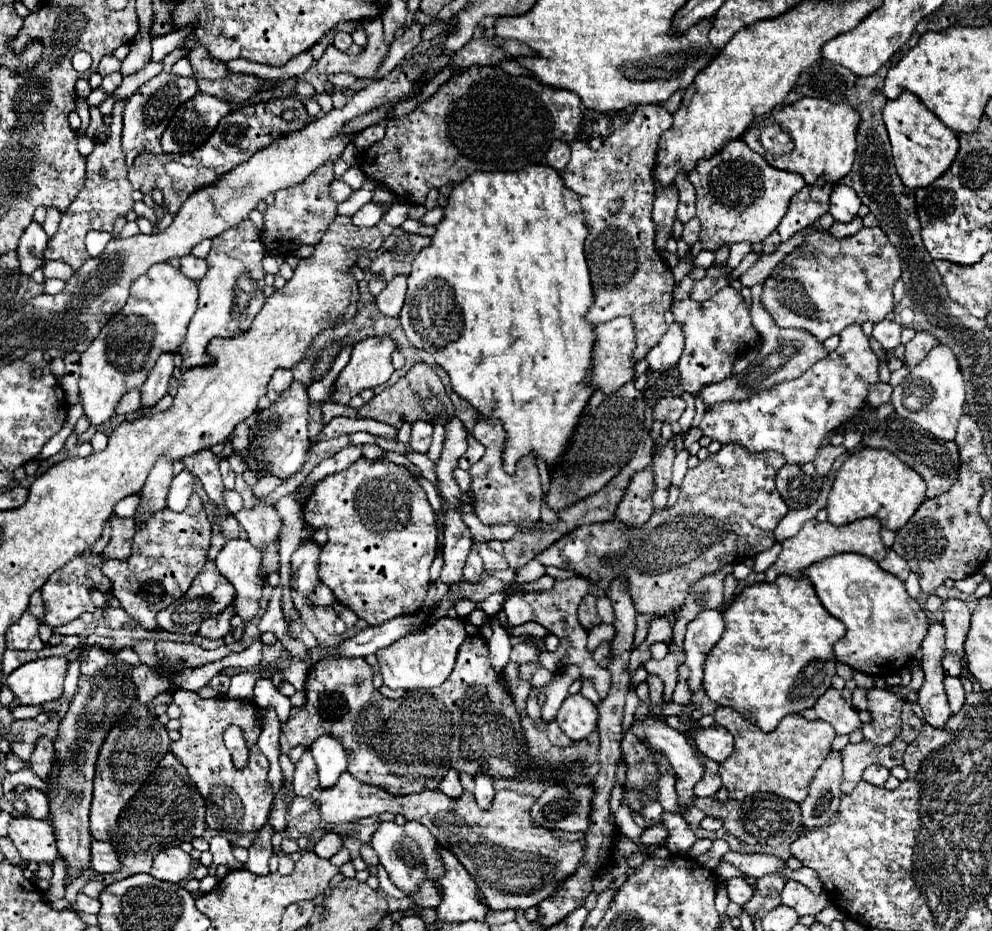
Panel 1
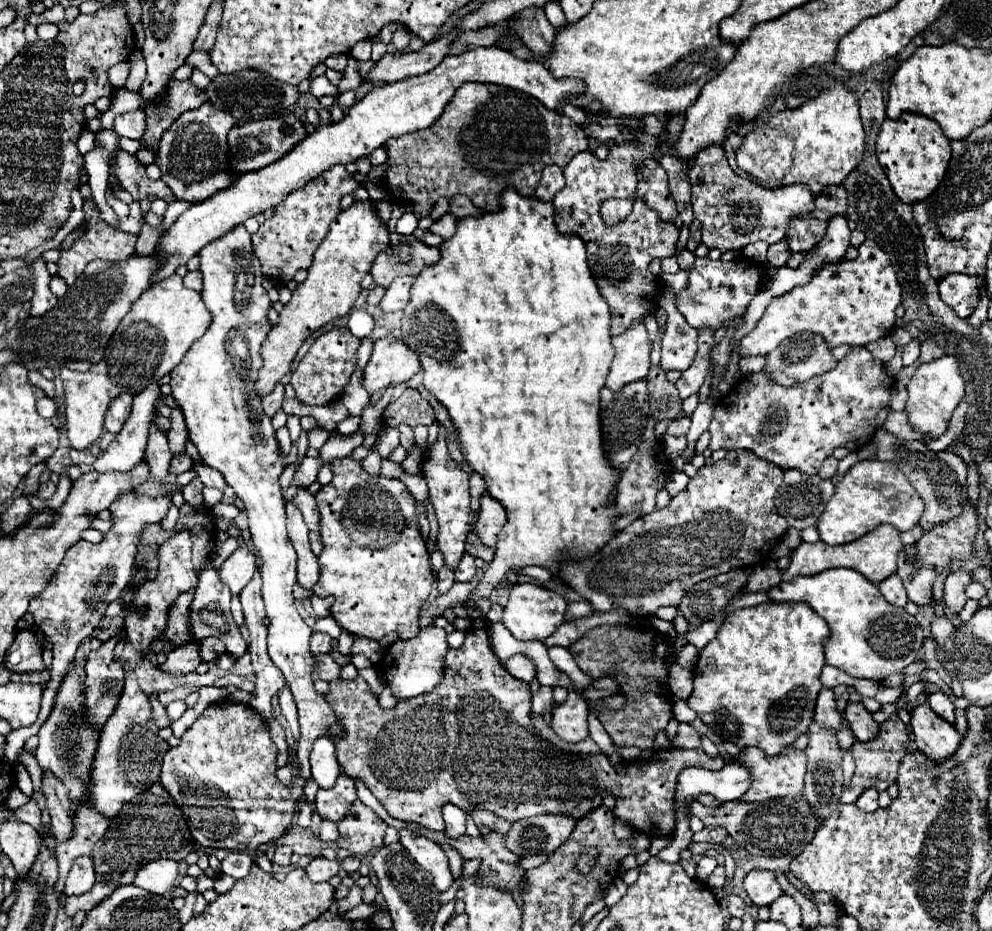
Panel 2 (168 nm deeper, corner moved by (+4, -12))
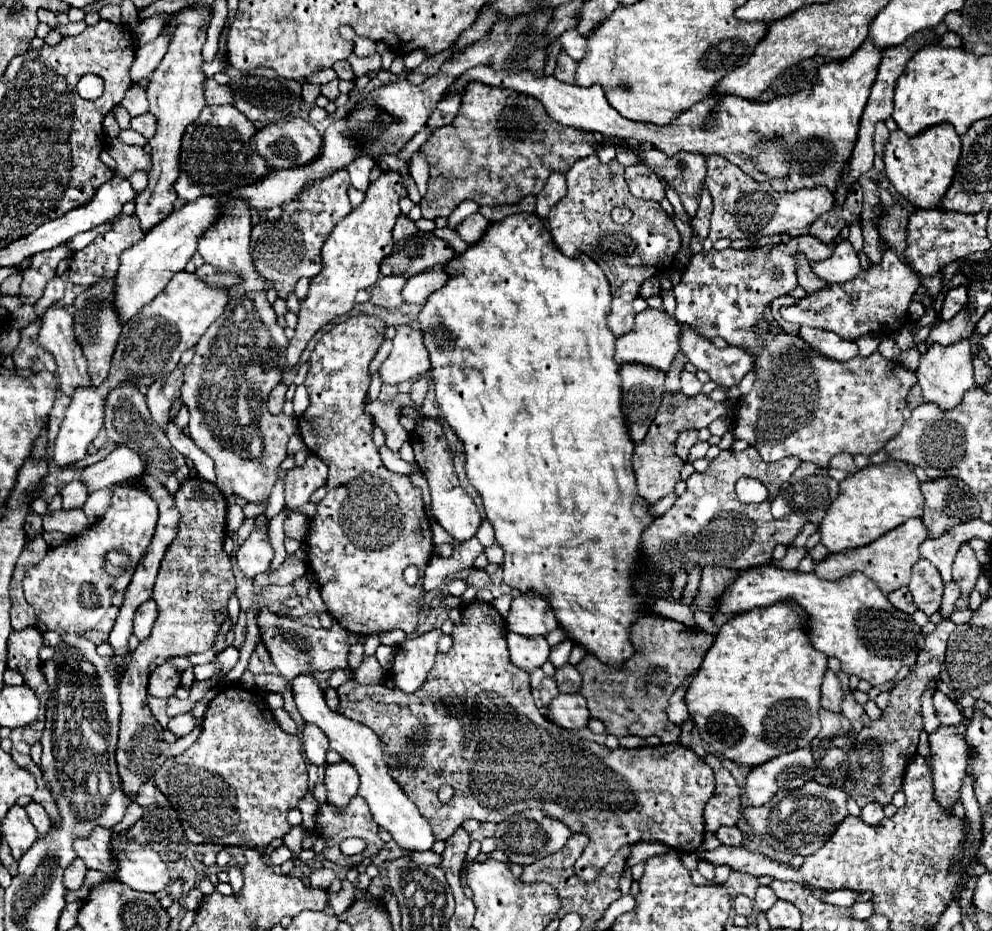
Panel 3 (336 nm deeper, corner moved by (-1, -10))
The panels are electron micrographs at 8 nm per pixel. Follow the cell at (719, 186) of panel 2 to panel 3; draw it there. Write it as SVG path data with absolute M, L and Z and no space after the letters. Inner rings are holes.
M717 154L707 156L707 176L705 176L703 188L707 188L711 198L713 198L711 232L709 232L709 240L713 240L713 242L719 238L737 240L737 238L763 238L763 236L777 236L777 234L797 234L803 228L811 226L821 214L831 210L835 204L835 198L831 196L831 192L825 186L817 186L811 190L803 188L797 192L777 192L777 190L773 190L773 186L769 182L755 182L739 166L731 164L729 160L725 160L723 156L717 156Z

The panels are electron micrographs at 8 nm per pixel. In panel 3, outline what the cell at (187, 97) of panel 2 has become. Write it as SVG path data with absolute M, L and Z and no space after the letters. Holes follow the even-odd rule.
M207 78L203 88L207 104L231 104L231 90L227 90L227 86L221 86L213 78Z

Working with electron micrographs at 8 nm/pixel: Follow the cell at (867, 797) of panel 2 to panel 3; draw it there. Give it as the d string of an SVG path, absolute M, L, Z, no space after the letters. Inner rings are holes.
M869 802L861 808L861 820L875 826L883 820L883 806L879 802Z

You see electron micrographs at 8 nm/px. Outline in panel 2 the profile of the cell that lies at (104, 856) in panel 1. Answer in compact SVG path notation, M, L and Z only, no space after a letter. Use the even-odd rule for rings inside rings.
M80 856L72 862L70 874L66 878L66 888L64 892L70 894L82 894L88 892L94 886L96 874L94 874L94 864L90 860L90 856Z

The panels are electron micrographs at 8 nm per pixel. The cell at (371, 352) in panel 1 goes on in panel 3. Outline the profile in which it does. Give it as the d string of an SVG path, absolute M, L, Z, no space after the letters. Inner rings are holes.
M397 326L393 348L381 364L379 374L383 384L397 386L405 380L423 376L429 370L429 354L423 344L423 332L411 326Z

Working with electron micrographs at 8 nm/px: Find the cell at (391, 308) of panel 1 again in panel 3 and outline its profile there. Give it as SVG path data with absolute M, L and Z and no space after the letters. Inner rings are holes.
M443 266L411 276L401 290L403 302L423 304L427 300L427 296L437 290L437 286L443 286L445 280L447 280L447 274L443 274Z

